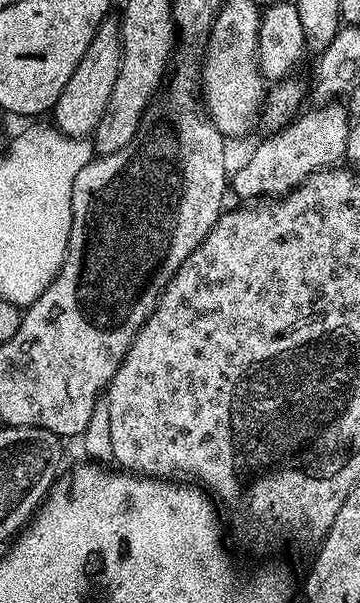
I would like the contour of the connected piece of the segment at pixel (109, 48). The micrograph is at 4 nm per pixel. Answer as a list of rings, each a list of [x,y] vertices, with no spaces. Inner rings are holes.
[[[108,16],[103,19],[93,40],[89,40],[89,48],[85,48],[85,56],[81,56],[81,64],[77,64],[69,84],[65,84],[61,96],[55,102],[53,125],[70,138],[94,135],[97,124],[101,124],[101,116],[105,116],[109,96],[113,96],[113,84],[117,84],[117,72],[121,68],[119,22],[113,18]]]

